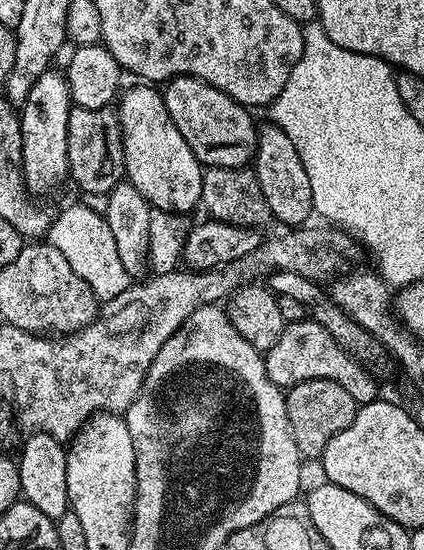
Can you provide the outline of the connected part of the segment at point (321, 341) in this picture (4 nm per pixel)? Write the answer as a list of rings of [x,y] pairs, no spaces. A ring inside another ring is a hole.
[[[313,319],[286,324],[282,328],[280,339],[276,339],[276,343],[272,343],[272,347],[265,350],[264,356],[268,379],[272,379],[272,383],[279,387],[299,385],[312,379],[328,379],[340,383],[340,387],[344,387],[344,391],[352,395],[359,407],[379,400],[378,385],[370,374],[373,372],[363,362],[348,355],[348,351],[344,351],[344,347],[340,347],[340,343],[332,339],[329,331],[320,327],[320,323]]]

